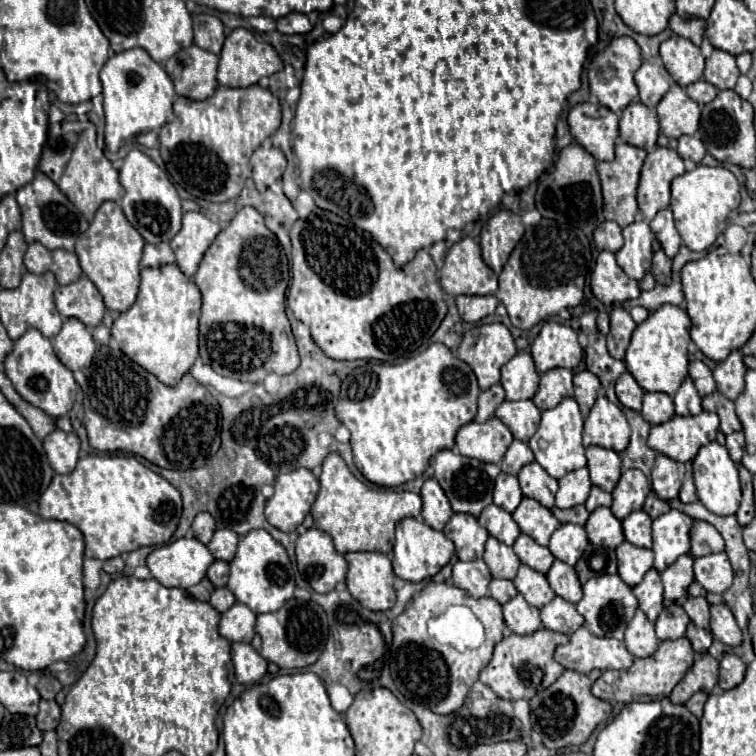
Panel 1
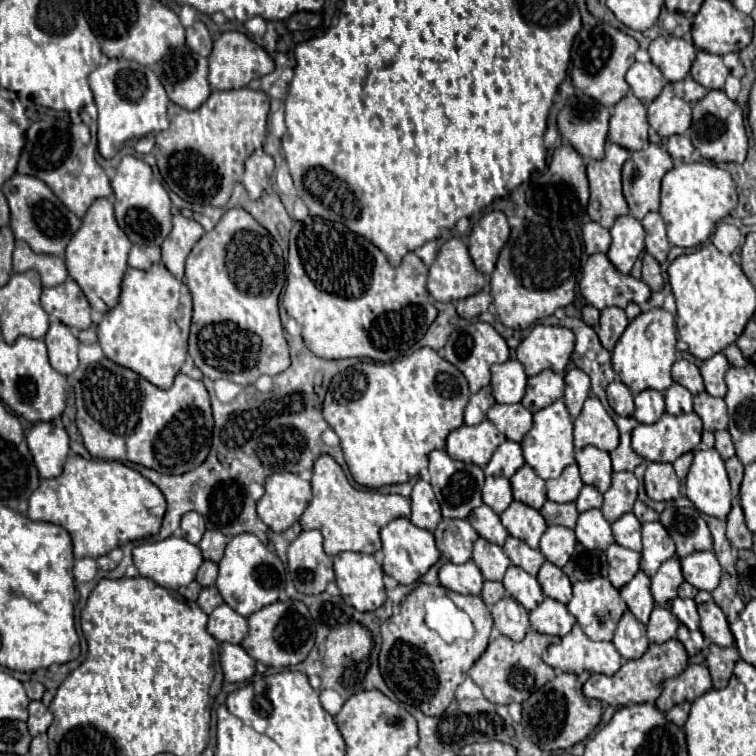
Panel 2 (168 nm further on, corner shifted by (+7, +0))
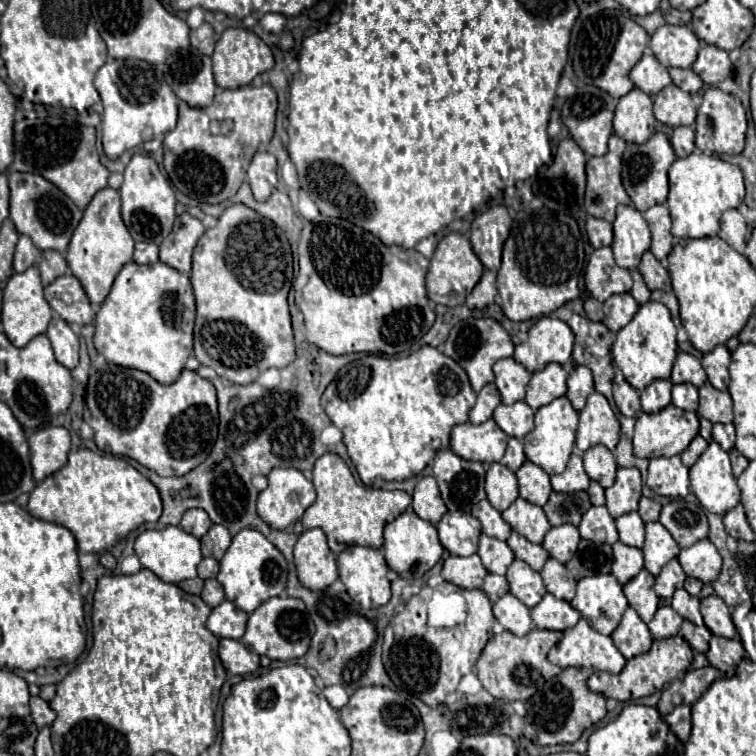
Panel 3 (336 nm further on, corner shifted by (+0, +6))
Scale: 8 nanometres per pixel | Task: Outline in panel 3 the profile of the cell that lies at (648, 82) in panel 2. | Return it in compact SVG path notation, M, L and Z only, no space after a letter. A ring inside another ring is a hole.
M644 55L630 71L630 79L638 89L648 93L650 97L658 95L666 85L672 83L668 69L660 65L660 61L656 61L654 55Z

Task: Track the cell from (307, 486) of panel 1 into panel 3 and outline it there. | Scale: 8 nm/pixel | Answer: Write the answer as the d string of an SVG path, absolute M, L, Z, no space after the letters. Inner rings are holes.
M272 469L268 487L258 495L258 515L272 529L292 527L316 501L316 489L298 469Z

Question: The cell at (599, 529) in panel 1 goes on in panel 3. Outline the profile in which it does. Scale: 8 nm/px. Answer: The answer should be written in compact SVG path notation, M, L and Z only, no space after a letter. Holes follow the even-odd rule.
M590 507L584 517L582 523L578 525L582 539L588 539L592 543L616 543L618 541L618 531L614 525L614 519L610 517L608 509L602 507Z

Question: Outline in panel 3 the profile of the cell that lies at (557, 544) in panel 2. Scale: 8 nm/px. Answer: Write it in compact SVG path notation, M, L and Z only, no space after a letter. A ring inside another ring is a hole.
M564 523L564 525L552 527L546 533L542 547L550 553L550 557L554 557L560 563L566 563L576 553L578 543L580 543L578 529L574 525L570 525L570 523Z

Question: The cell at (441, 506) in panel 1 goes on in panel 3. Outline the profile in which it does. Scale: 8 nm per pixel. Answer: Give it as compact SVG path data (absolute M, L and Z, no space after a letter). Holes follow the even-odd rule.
M422 477L418 481L412 495L412 509L418 517L430 521L432 525L436 525L442 519L442 515L446 513L446 505L440 497L438 483L434 477Z

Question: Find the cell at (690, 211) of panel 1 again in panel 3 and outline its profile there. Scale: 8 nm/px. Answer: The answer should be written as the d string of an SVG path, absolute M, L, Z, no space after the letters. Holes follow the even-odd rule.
M690 153L688 157L676 159L668 171L670 179L670 195L668 195L668 209L672 215L672 235L682 239L700 239L700 237L712 237L720 231L720 215L726 209L738 207L744 201L744 177L738 165L726 163L714 155L704 153Z

